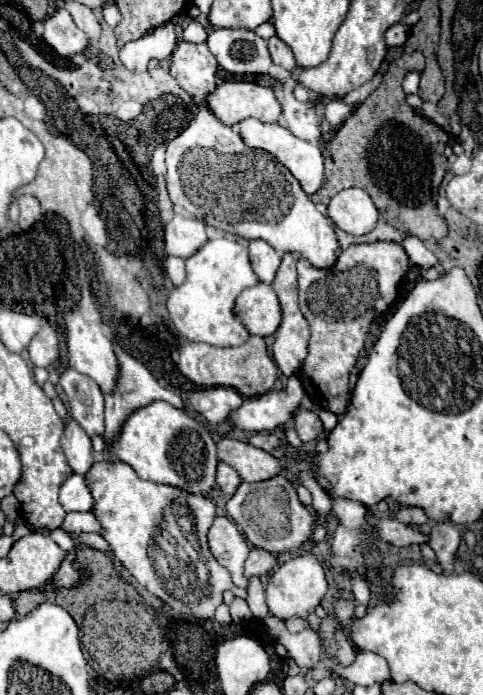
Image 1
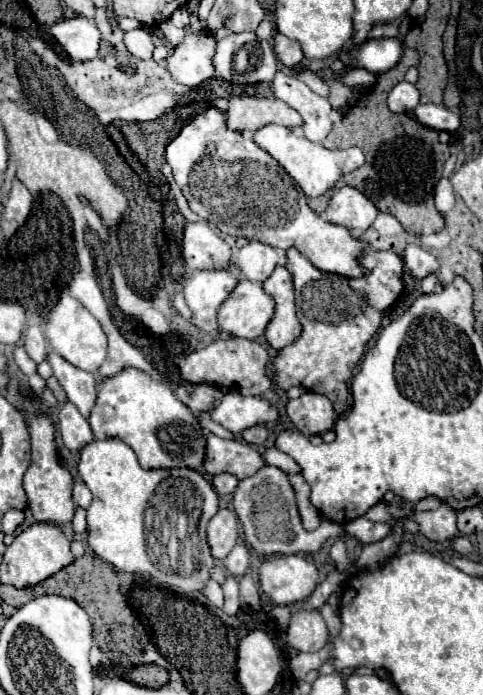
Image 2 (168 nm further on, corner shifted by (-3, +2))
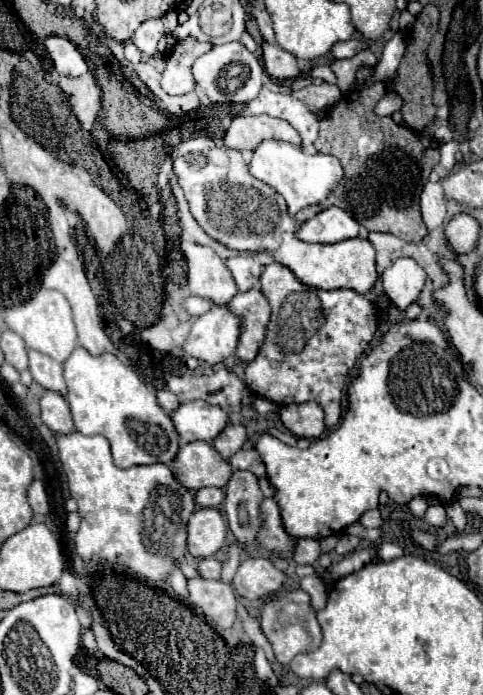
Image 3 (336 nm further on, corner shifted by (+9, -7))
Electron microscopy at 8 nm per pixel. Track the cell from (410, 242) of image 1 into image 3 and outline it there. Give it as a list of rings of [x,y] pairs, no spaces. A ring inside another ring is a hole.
[[[400,257],[382,273],[384,293],[398,309],[414,303],[426,283],[426,271],[410,257]]]

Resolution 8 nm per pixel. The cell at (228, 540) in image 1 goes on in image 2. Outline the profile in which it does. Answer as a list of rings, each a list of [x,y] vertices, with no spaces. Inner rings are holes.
[[[220,508],[208,522],[208,546],[214,558],[222,560],[234,548],[238,538],[238,518],[232,510]]]

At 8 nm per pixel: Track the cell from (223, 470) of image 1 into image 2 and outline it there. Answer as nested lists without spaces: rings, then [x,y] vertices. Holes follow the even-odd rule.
[[[216,474],[212,478],[212,484],[214,484],[214,490],[218,494],[232,494],[238,486],[238,478],[232,474]]]

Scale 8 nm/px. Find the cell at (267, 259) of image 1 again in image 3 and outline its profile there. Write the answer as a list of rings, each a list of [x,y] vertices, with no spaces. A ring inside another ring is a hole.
[[[242,253],[242,255],[236,255],[236,257],[230,257],[226,261],[234,281],[236,281],[236,287],[238,291],[248,291],[248,289],[254,289],[260,285],[260,273],[262,273],[262,265],[248,253]]]

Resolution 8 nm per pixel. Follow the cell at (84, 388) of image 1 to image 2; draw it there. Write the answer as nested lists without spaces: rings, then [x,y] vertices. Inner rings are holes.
[[[48,352],[46,360],[48,360],[54,376],[66,390],[68,400],[78,406],[82,416],[88,418],[90,410],[96,402],[96,376],[72,366],[64,358],[60,358],[56,352]]]

